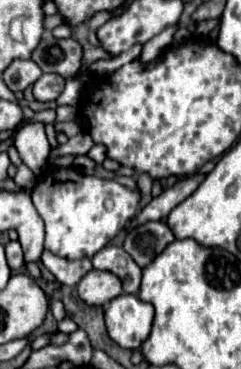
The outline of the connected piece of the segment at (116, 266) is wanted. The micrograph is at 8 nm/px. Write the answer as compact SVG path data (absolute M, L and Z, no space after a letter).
M106 245L92 257L94 269L100 271L110 271L120 277L124 293L136 295L140 291L140 279L142 279L142 269L134 263L134 259L116 245Z

